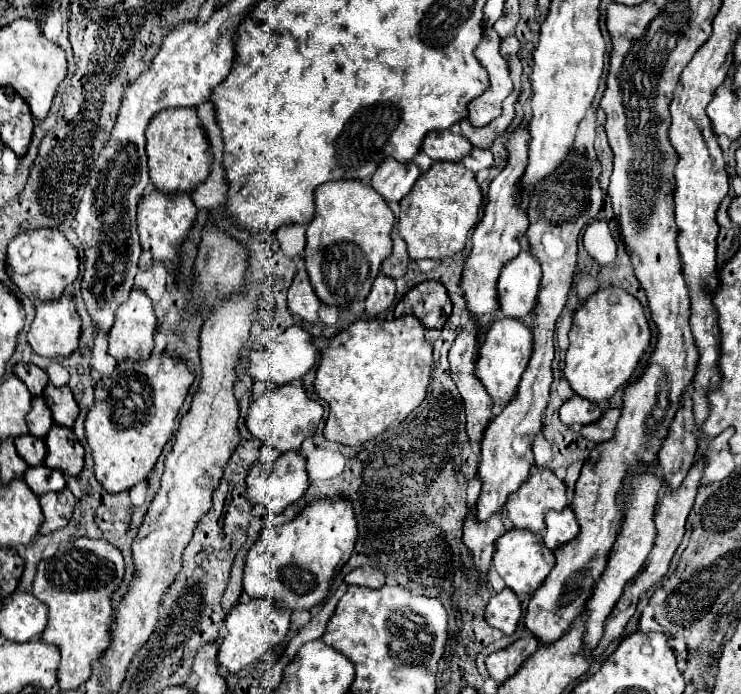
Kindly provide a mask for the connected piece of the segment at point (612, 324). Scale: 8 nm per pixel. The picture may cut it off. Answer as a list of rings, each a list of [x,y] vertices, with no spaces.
[[[608,287],[598,289],[580,305],[580,309],[574,313],[568,337],[570,347],[564,359],[564,377],[578,395],[572,395],[562,403],[560,419],[568,427],[578,429],[582,425],[598,421],[602,417],[602,411],[596,403],[608,401],[614,391],[632,377],[640,357],[650,343],[650,327],[644,309],[634,295],[618,287]]]

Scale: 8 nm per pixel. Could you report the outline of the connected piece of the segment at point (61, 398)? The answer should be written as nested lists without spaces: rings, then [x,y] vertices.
[[[48,383],[48,387],[44,387],[42,391],[42,397],[52,411],[54,423],[64,425],[64,427],[74,425],[78,417],[78,403],[74,401],[70,387],[54,387],[52,383]]]

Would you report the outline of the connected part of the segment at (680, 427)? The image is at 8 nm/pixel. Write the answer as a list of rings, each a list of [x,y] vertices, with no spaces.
[[[690,385],[682,393],[680,407],[668,427],[668,435],[658,453],[662,471],[664,471],[664,481],[670,489],[680,487],[680,483],[684,481],[684,477],[688,475],[688,469],[692,467],[692,463],[696,459],[698,443],[692,433],[692,429],[694,429],[692,391],[694,391],[694,387]]]

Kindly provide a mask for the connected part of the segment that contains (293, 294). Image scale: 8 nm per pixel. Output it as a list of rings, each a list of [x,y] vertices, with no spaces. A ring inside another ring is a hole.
[[[302,269],[296,273],[292,287],[288,289],[288,311],[306,323],[318,323],[320,299],[316,297],[308,273]]]

